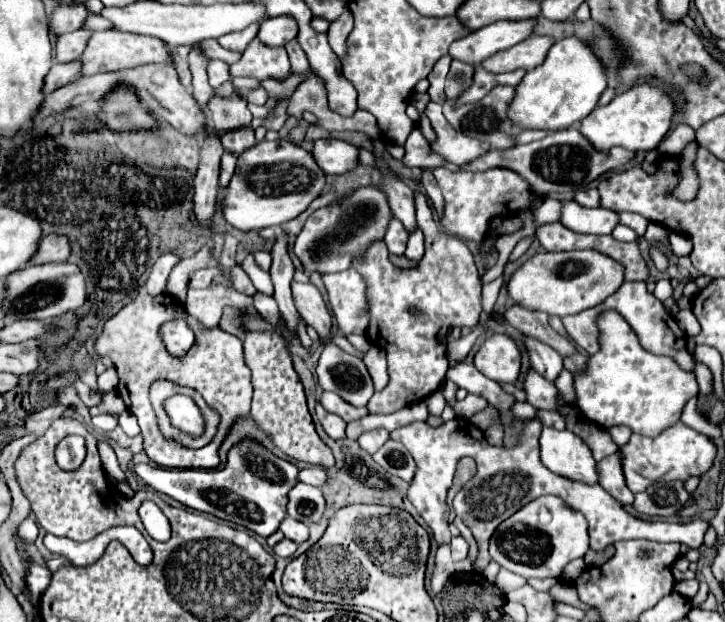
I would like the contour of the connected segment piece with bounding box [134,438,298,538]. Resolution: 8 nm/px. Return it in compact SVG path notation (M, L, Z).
M252 438L234 444L220 470L168 470L156 464L138 464L134 466L134 472L152 490L170 496L188 508L242 524L264 538L278 530L286 516L288 490L298 482L298 466L294 462L278 458Z

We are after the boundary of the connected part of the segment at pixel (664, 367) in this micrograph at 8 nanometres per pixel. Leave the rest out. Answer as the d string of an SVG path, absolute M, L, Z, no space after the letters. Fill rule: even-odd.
M604 312L598 320L602 348L588 358L584 372L574 374L576 406L600 426L628 426L640 436L658 436L680 420L686 402L698 396L694 372L682 370L672 358L646 352L632 328L616 312Z

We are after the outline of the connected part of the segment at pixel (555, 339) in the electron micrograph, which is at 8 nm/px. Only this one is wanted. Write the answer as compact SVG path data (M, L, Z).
M512 304L506 312L504 312L504 318L510 326L514 326L516 330L528 334L528 336L534 336L538 338L540 342L552 346L562 358L564 356L570 356L576 352L576 348L572 346L572 342L564 336L560 336L558 332L554 332L548 324L548 314L544 312L534 312L534 310L528 310L520 304Z

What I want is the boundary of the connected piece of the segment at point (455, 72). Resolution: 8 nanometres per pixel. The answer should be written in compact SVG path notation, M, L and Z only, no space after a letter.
M452 60L450 72L446 76L446 88L444 88L446 98L450 98L450 100L458 98L472 84L472 74L474 74L474 68L470 64Z

